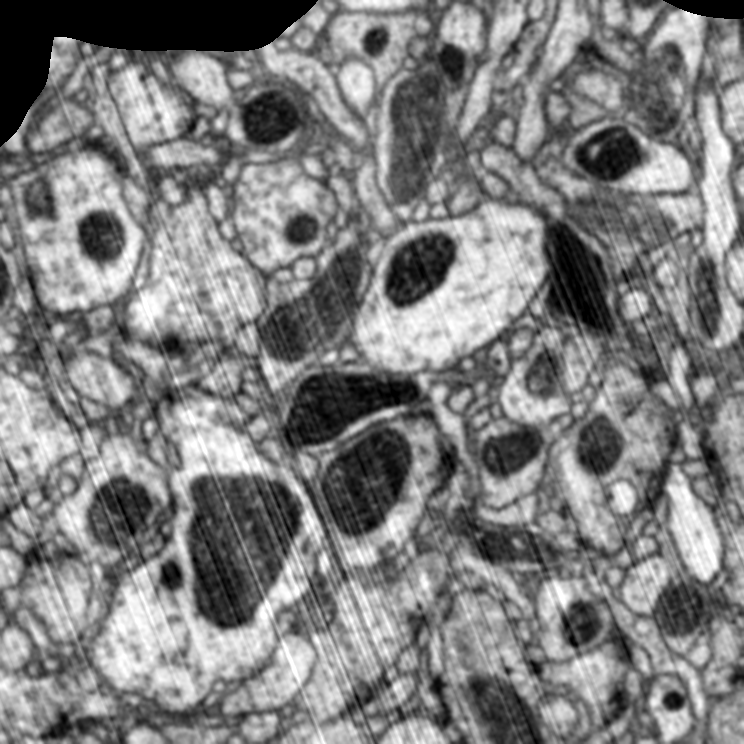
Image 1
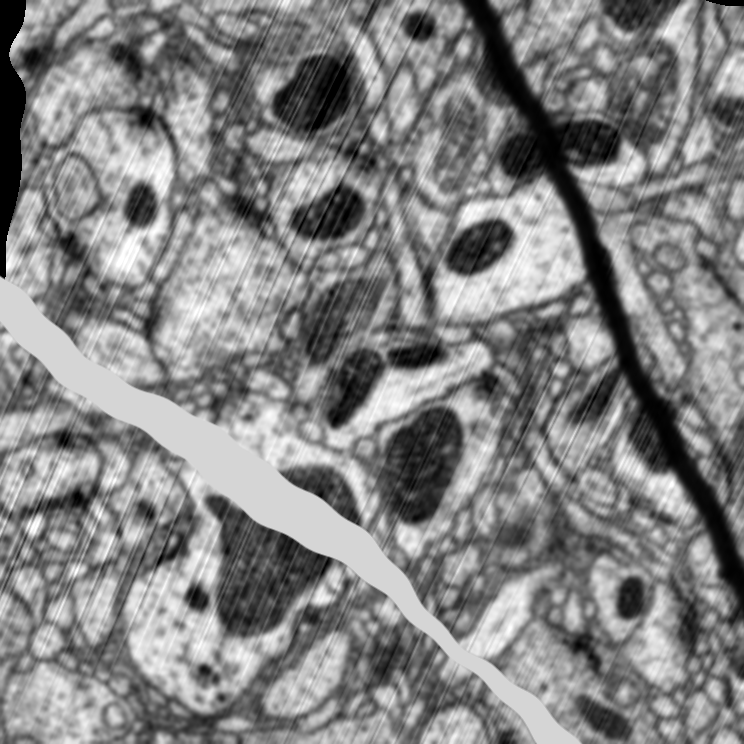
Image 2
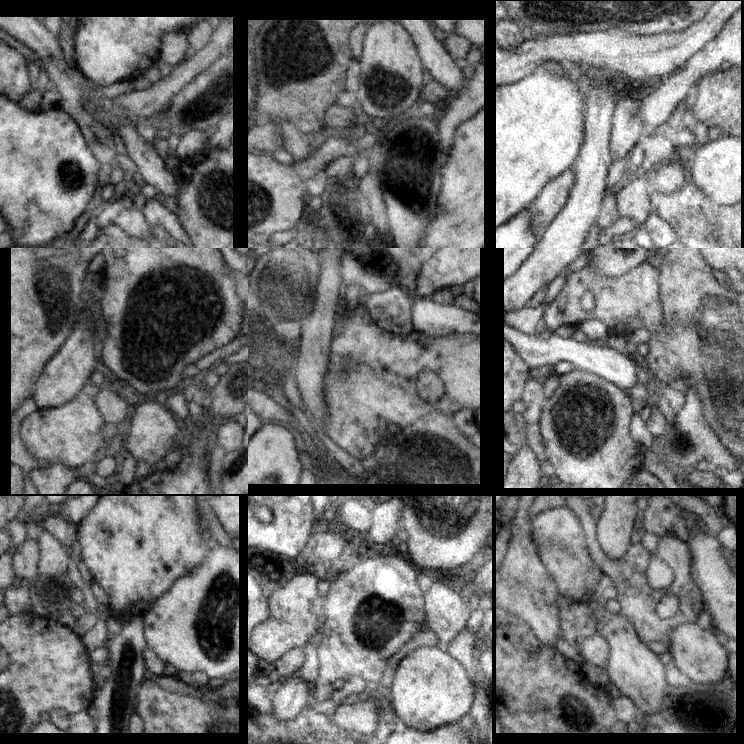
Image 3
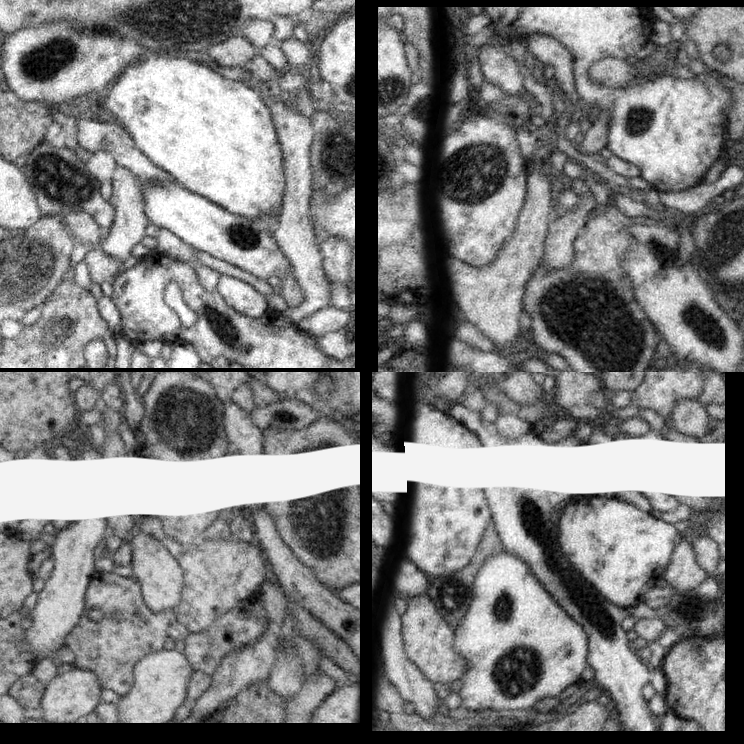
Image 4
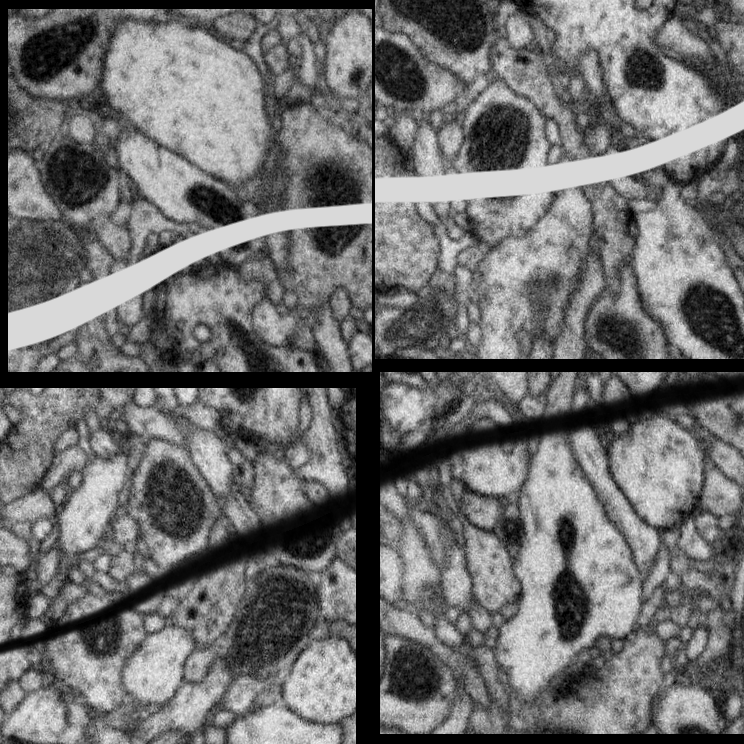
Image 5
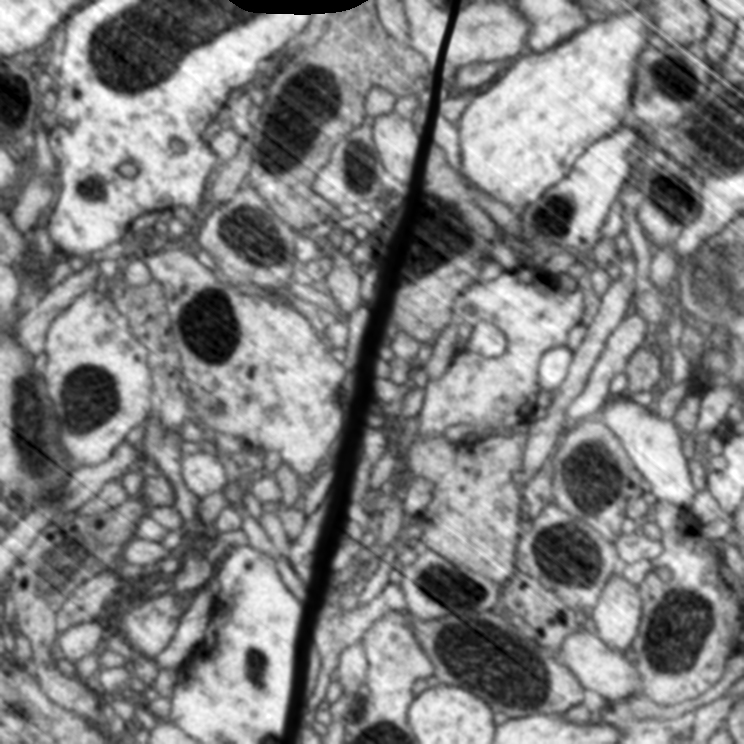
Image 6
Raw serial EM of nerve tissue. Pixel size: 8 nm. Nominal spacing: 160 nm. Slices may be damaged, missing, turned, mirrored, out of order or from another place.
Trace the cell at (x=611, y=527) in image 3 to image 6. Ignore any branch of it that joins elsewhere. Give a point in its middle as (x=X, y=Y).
(x=616, y=616)

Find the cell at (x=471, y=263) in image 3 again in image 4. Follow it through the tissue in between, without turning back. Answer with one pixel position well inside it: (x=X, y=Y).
(x=243, y=244)

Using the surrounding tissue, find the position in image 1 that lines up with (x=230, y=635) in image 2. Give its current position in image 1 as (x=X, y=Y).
(x=202, y=627)

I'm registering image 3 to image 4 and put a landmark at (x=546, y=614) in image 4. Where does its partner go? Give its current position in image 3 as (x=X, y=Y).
(x=180, y=588)

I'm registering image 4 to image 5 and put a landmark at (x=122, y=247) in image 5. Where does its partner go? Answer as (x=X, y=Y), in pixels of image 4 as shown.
(x=107, y=253)

